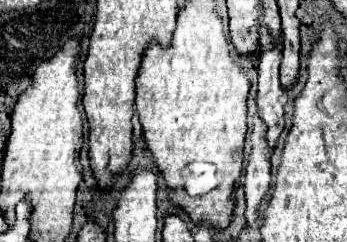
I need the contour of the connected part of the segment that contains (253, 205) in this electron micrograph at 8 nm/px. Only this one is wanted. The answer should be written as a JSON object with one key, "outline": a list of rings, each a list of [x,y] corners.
{"outline":[[[256,115],[252,119],[252,129],[250,129],[252,153],[250,153],[250,159],[248,159],[246,181],[244,181],[244,189],[246,189],[246,221],[248,221],[248,225],[252,225],[258,219],[260,201],[268,193],[270,181],[272,181],[272,177],[270,177],[270,151],[268,151],[268,145],[264,141],[264,133],[266,133],[264,123]]]}

